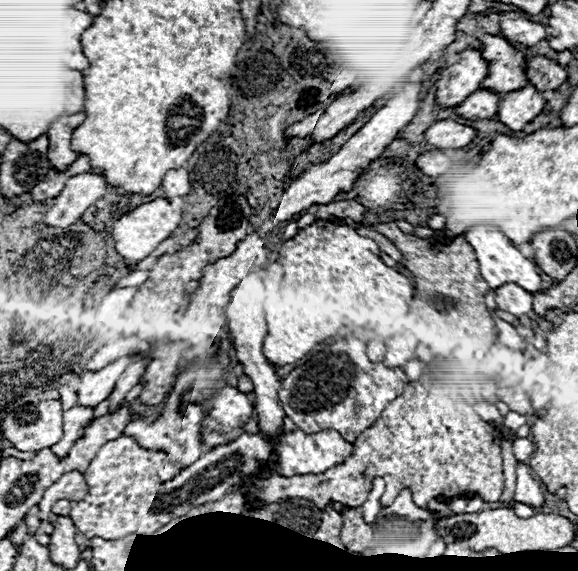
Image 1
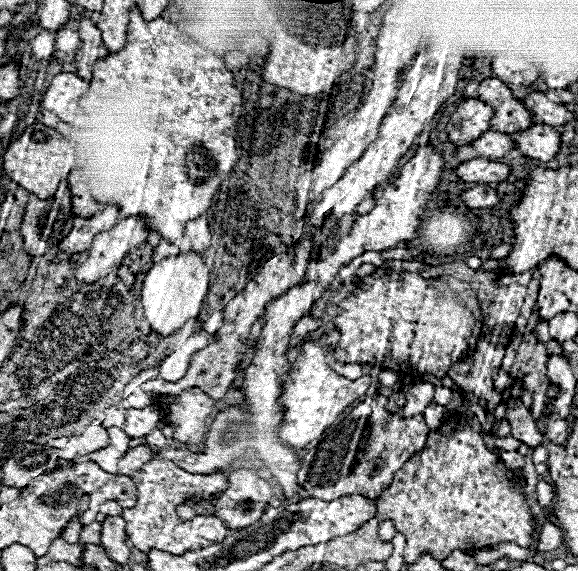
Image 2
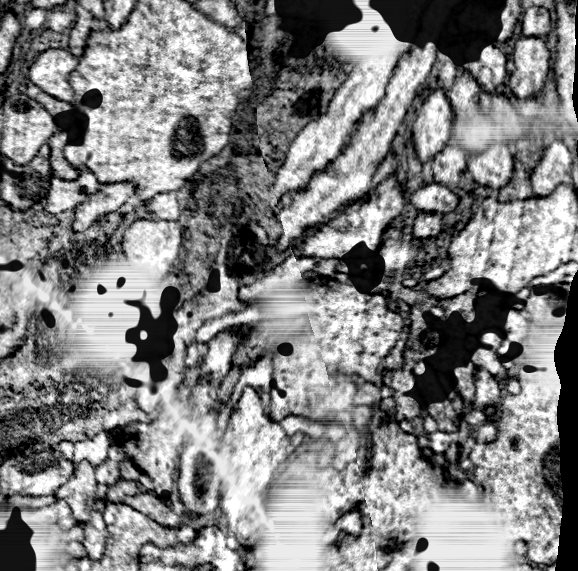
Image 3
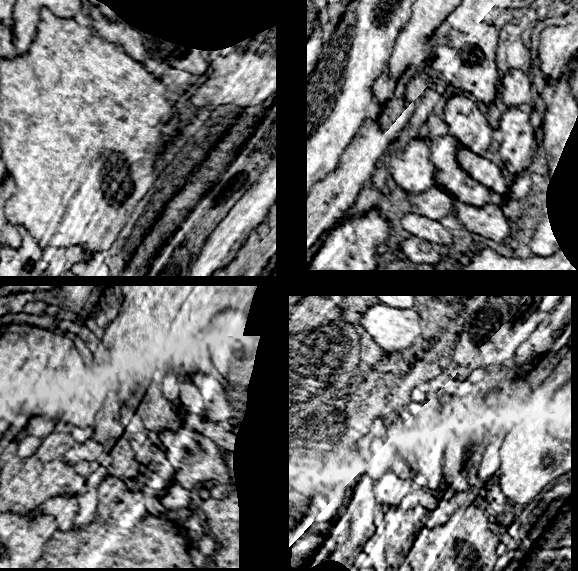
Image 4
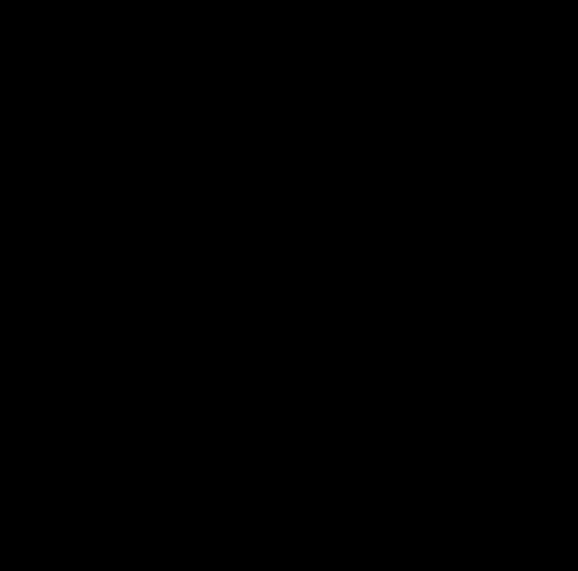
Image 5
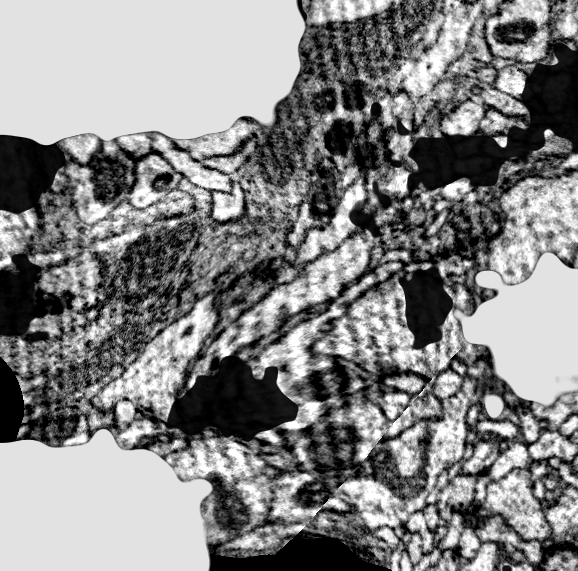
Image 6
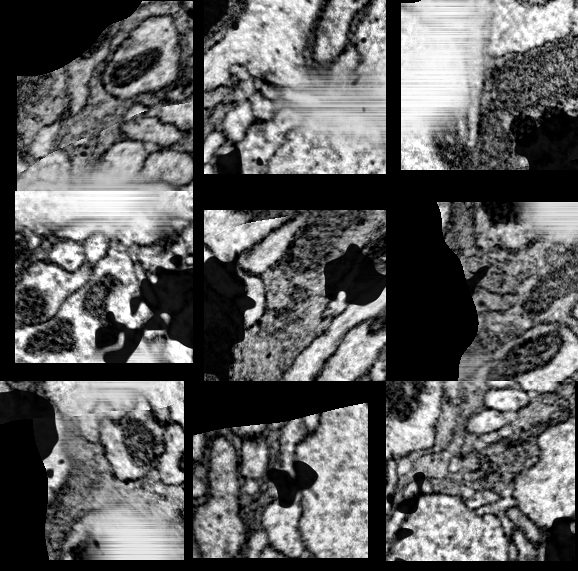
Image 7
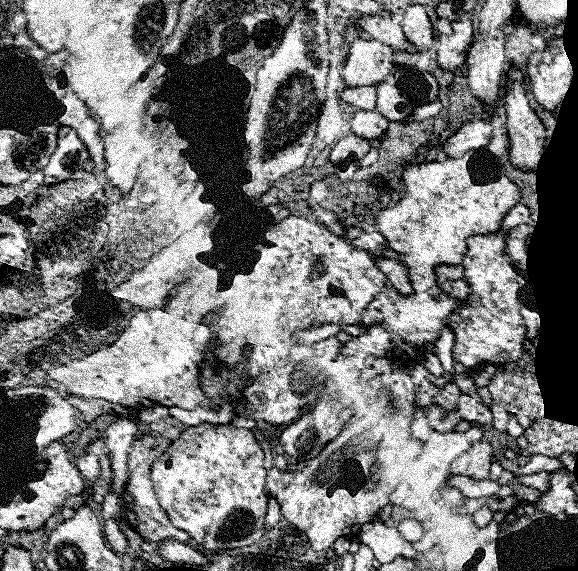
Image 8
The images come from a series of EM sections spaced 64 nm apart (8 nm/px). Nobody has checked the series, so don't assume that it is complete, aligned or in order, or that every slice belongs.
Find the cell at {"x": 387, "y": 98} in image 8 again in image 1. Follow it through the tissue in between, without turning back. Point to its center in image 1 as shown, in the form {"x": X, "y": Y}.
{"x": 521, "y": 108}

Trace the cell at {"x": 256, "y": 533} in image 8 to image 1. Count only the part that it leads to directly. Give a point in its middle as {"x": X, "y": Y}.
{"x": 229, "y": 411}

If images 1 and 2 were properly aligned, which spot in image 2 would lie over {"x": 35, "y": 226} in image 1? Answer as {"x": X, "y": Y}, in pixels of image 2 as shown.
{"x": 60, "y": 289}

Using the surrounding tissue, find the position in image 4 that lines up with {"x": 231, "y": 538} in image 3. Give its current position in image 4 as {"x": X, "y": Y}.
{"x": 488, "y": 523}

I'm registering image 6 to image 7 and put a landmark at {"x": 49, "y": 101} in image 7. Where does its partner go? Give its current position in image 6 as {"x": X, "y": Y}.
{"x": 431, "y": 31}

